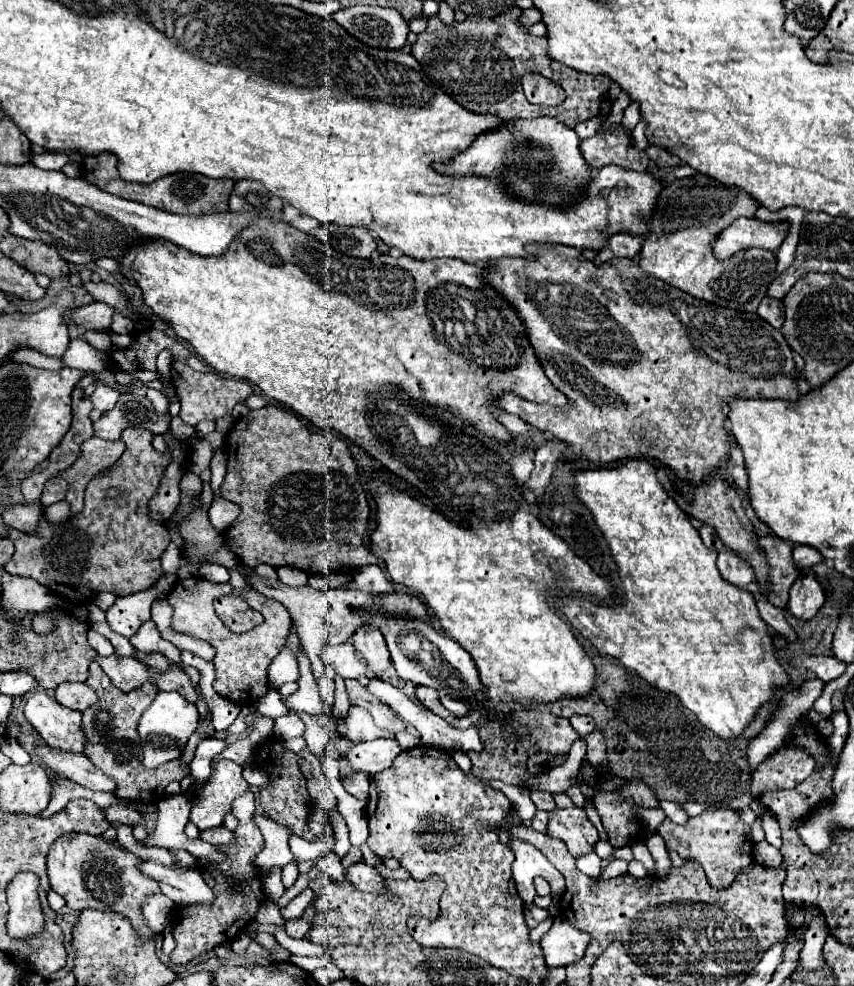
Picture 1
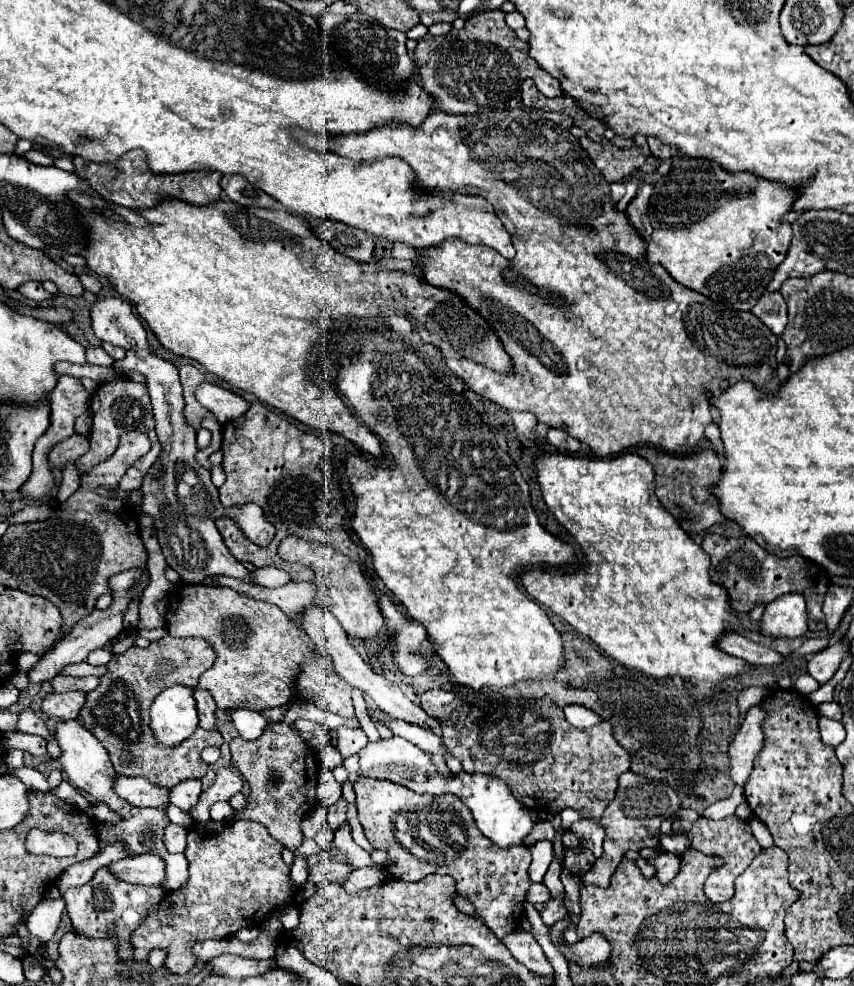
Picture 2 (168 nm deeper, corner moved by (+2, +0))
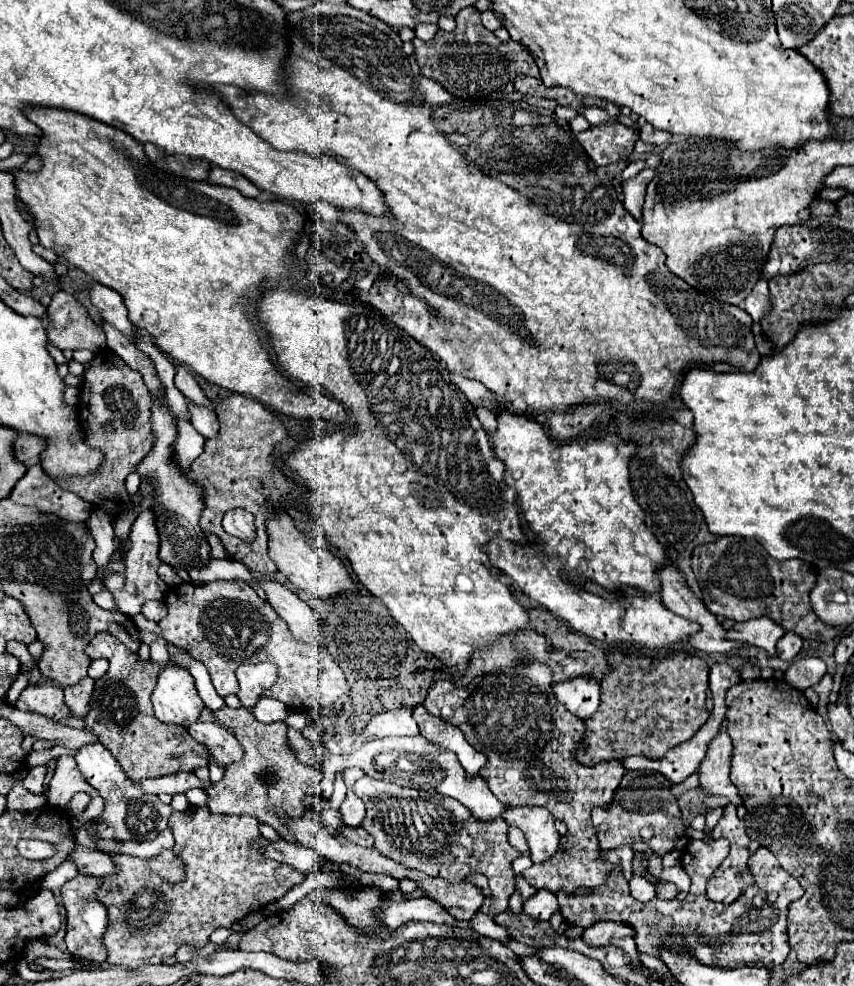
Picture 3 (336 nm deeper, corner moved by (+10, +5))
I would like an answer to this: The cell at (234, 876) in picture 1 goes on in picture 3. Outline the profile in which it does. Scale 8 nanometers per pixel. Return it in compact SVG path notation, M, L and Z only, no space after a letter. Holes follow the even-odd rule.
M190 806L182 814L174 812L170 816L170 828L176 838L174 852L186 864L186 880L176 886L166 884L160 876L146 868L144 858L112 854L114 862L118 864L118 872L114 876L102 878L104 886L102 892L98 892L98 900L106 904L110 918L108 932L104 936L104 944L108 948L106 962L128 970L144 964L162 964L166 958L174 956L178 946L204 946L216 928L232 926L250 912L262 910L266 904L280 900L292 886L300 884L304 880L304 874L300 874L296 868L290 868L288 864L270 860L260 848L254 848L254 840L262 838L258 826L260 822L252 816L218 816L212 814L206 806Z

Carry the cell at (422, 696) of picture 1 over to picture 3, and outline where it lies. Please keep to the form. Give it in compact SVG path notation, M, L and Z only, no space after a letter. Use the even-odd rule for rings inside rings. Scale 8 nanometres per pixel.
M532 662L532 664L526 664L526 668L478 676L470 684L470 694L468 694L468 688L454 688L452 684L448 686L446 680L438 680L430 686L422 706L430 714L458 726L464 732L466 740L478 752L488 756L488 764L480 770L480 776L484 776L484 780L488 782L490 790L496 794L498 800L502 800L504 804L510 804L510 806L544 806L554 814L554 818L564 820L564 824L568 826L568 832L566 832L566 836L562 836L560 848L558 848L558 852L562 852L562 854L556 854L549 860L549 863L534 864L532 868L522 872L522 876L536 890L550 890L550 892L562 890L566 894L572 894L580 886L598 888L606 882L606 878L612 870L612 864L604 864L598 858L598 840L596 840L590 812L596 806L610 804L614 790L618 788L620 778L624 774L624 768L622 768L620 760L608 760L608 762L594 764L594 766L584 766L576 760L576 750L580 748L580 744L584 740L586 724L584 724L584 720L572 716L556 700L556 696L552 692L550 670L546 666Z

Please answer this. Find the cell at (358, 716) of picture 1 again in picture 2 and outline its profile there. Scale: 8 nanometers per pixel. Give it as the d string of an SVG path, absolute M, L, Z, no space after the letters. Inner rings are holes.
M176 585L168 595L166 629L172 637L202 637L216 649L216 669L200 675L198 689L206 689L214 697L218 709L262 711L280 707L284 703L288 705L290 701L314 701L314 705L322 711L330 711L340 717L354 717L352 687L344 681L338 681L338 677L330 677L330 667L322 661L322 655L314 649L314 643L286 613L272 603L248 599L228 587Z

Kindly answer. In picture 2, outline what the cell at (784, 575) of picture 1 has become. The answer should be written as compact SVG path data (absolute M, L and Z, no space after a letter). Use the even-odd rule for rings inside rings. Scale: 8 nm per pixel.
M706 535L702 541L704 553L710 557L710 581L722 585L732 601L734 611L750 613L758 603L768 605L780 595L798 593L806 599L808 609L808 631L822 631L826 629L822 601L830 587L830 577L826 569L820 565L804 559L804 557L788 557L778 559L772 553L764 551L754 539L742 535L736 539L728 539L722 535Z

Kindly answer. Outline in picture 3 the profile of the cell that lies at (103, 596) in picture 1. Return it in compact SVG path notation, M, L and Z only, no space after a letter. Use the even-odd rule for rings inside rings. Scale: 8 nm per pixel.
M108 590L93 595L94 602L104 610L117 611L112 594Z

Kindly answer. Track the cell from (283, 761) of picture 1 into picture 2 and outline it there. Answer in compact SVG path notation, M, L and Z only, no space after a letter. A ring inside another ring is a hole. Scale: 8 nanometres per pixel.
M286 723L268 725L254 741L246 741L242 737L232 739L230 751L232 765L250 785L246 807L234 811L234 817L262 823L274 839L278 839L290 851L296 851L302 845L300 821L318 805L315 790L320 764L314 751Z

